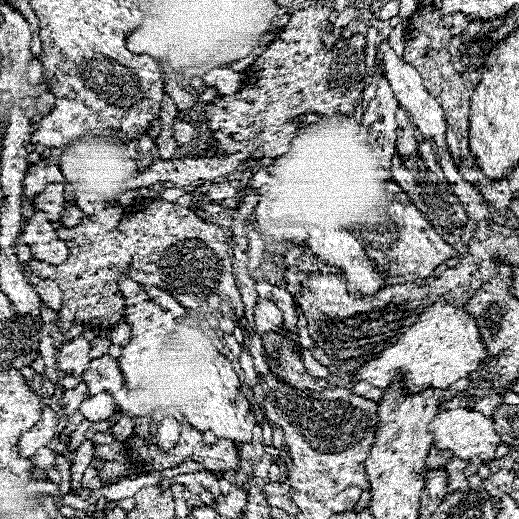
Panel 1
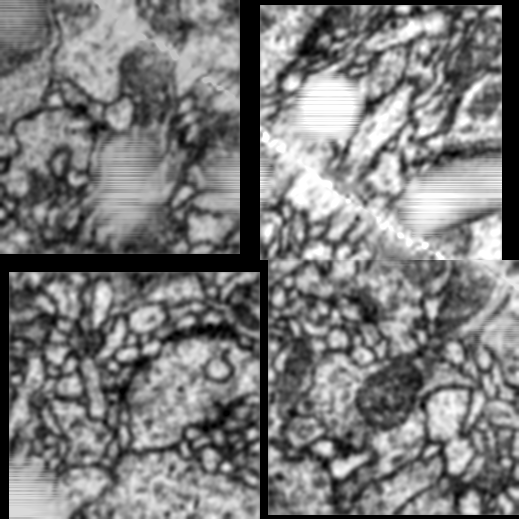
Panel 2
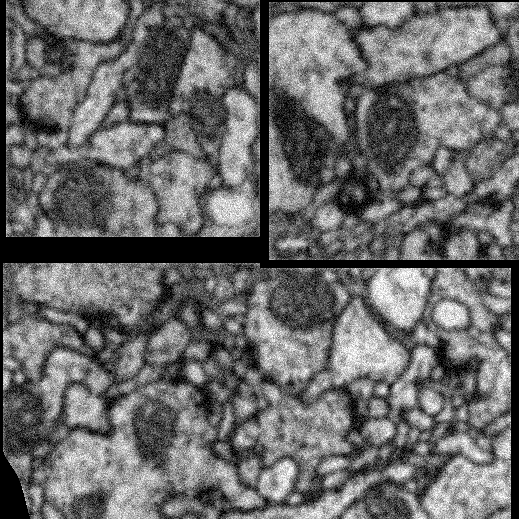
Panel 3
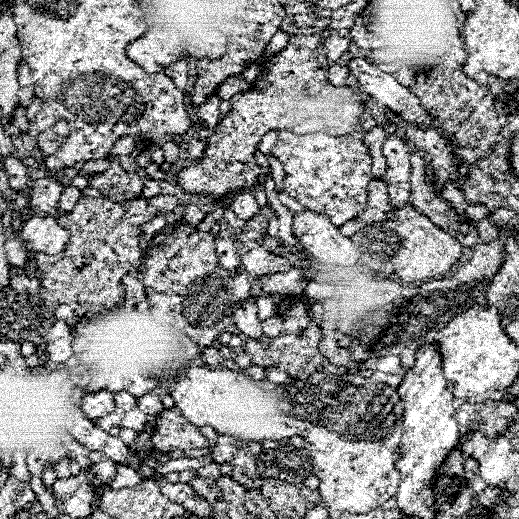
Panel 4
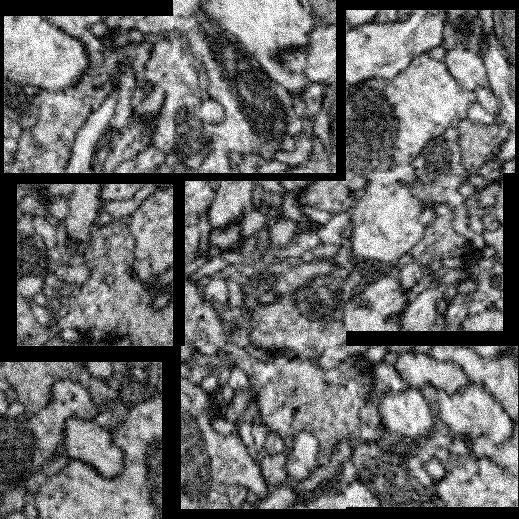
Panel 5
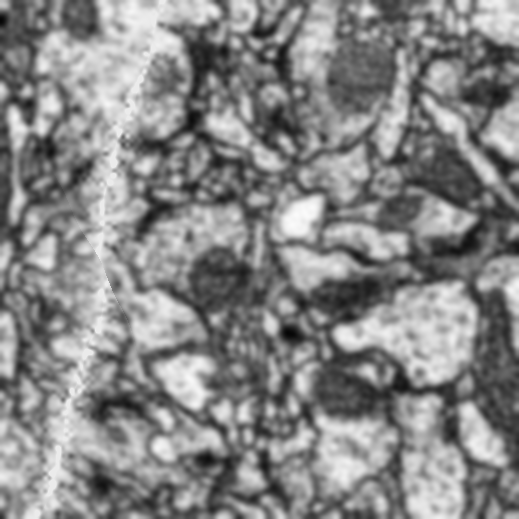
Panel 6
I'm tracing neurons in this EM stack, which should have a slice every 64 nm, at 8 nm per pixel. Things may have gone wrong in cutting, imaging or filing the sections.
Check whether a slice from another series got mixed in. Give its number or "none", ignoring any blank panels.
2

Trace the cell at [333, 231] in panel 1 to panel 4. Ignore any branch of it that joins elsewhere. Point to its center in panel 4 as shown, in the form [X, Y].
[324, 242]

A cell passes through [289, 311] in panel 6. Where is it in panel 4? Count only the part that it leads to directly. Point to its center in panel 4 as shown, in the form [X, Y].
[273, 326]

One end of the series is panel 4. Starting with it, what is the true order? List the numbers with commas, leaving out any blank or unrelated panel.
4, 5, 1, 3, 6

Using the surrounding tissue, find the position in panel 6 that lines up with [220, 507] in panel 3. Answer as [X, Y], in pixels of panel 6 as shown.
[39, 192]

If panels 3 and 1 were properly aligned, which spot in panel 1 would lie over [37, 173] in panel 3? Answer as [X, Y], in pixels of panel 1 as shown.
[377, 24]

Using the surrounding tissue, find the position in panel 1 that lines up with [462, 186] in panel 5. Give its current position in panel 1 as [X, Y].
[230, 486]

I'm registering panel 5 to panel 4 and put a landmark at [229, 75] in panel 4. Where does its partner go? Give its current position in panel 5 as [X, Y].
[92, 373]

